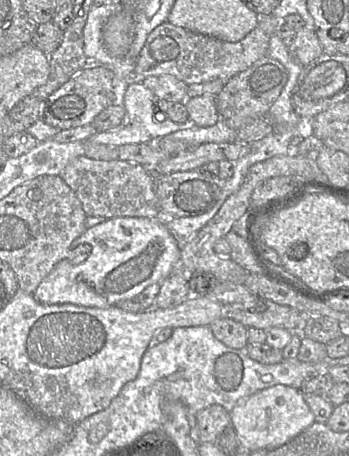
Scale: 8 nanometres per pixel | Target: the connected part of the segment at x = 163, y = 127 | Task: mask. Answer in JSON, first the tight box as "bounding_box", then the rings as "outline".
{"bounding_box":[88,83,195,147],"outline":[[[142,83],[129,84],[123,98],[123,106],[126,110],[126,122],[123,124],[123,127],[120,129],[109,129],[103,132],[96,132],[91,135],[88,140],[113,147],[125,144],[148,143],[156,137],[163,137],[167,134],[188,129],[195,125],[191,121],[176,123],[164,117],[162,112],[156,109],[157,99],[158,98],[156,98],[156,96]]]}

